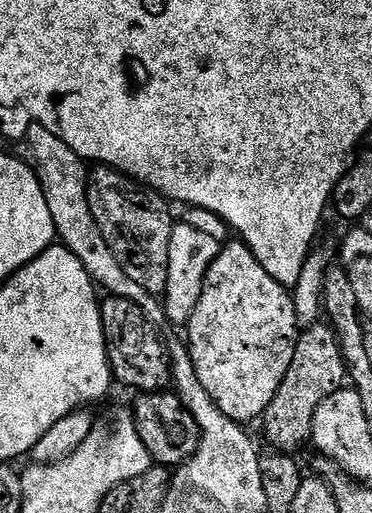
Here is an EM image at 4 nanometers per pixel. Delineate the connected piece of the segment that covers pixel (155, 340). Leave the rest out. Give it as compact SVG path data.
M104 296L99 303L101 327L107 344L111 376L116 382L137 389L140 394L156 393L171 385L171 360L167 358L167 343L160 326L153 324L137 303L124 297Z

